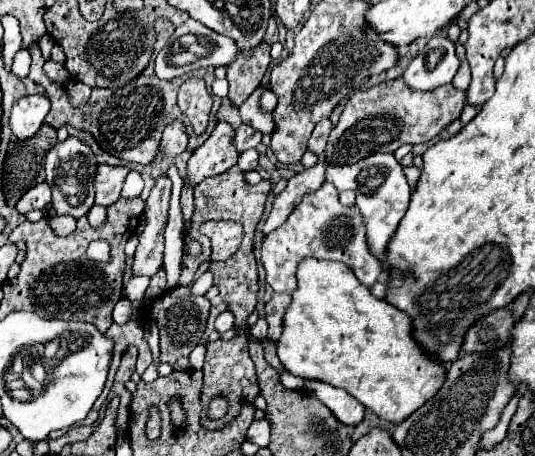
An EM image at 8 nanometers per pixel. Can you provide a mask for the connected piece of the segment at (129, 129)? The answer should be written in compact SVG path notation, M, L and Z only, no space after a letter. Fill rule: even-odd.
M156 19L157 25L154 26L157 40L154 45L154 52L149 62L148 67L128 85L120 87L120 89L104 89L104 91L94 91L92 93L92 99L96 99L96 109L92 107L90 111L84 107L84 109L74 109L68 105L68 97L64 95L64 89L62 85L58 83L52 83L44 71L42 71L42 65L46 63L46 59L42 57L42 51L40 51L40 45L38 41L34 41L30 45L30 55L32 55L32 69L30 69L30 75L28 79L36 81L36 83L42 83L46 93L48 93L48 99L52 103L52 109L46 117L46 123L50 123L52 127L62 127L66 123L72 123L84 131L90 131L96 141L100 143L100 147L108 153L112 153L114 157L120 157L124 161L134 161L134 163L140 163L140 165L146 165L152 161L154 157L154 151L158 147L158 141L162 139L162 133L164 133L164 127L170 125L172 121L182 121L186 125L186 131L189 136L188 151L196 151L202 143L208 139L211 132L216 126L218 113L218 107L221 106L222 98L217 95L212 95L213 106L211 109L207 130L202 135L194 135L194 131L190 125L188 119L184 119L184 113L180 113L178 109L178 103L176 103L176 95L178 95L178 87L184 83L186 75L178 77L178 79L170 79L170 81L162 81L156 77L154 73L154 60L156 55L162 49L175 31L174 25L168 19ZM84 111L84 115L82 115ZM86 111L92 113L86 117Z

